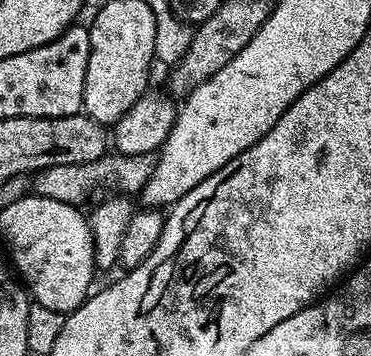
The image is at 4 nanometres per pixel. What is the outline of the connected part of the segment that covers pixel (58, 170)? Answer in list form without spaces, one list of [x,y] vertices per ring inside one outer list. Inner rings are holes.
[[[106,153],[99,161],[87,165],[51,165],[36,172],[31,179],[31,191],[34,195],[51,197],[51,201],[63,201],[67,205],[80,208],[92,195],[102,193],[120,193],[125,197],[136,196],[145,188],[151,173],[157,164],[157,155],[118,155]]]

